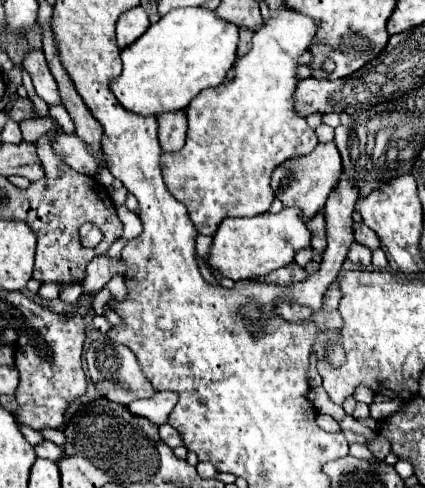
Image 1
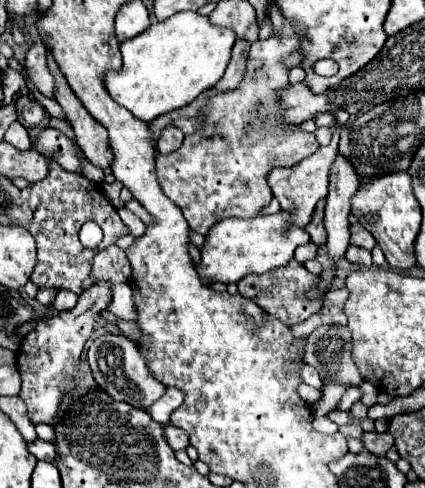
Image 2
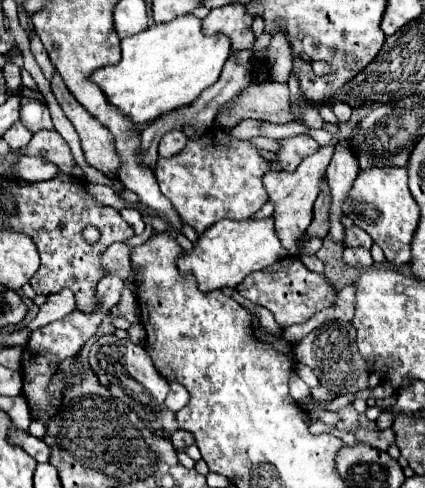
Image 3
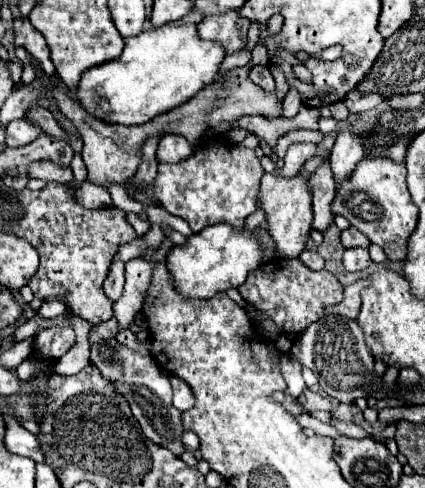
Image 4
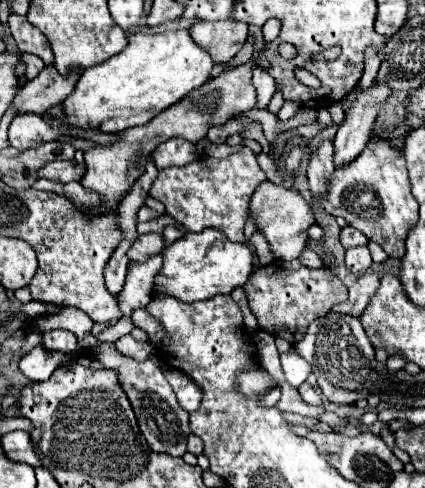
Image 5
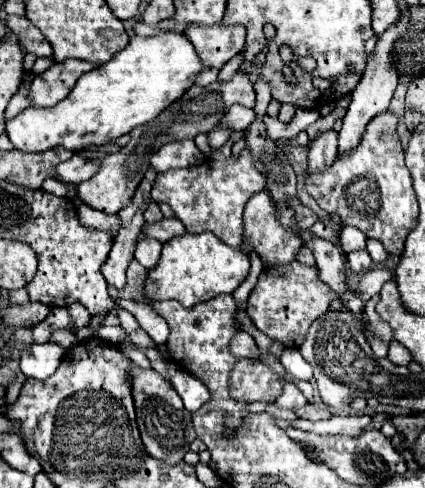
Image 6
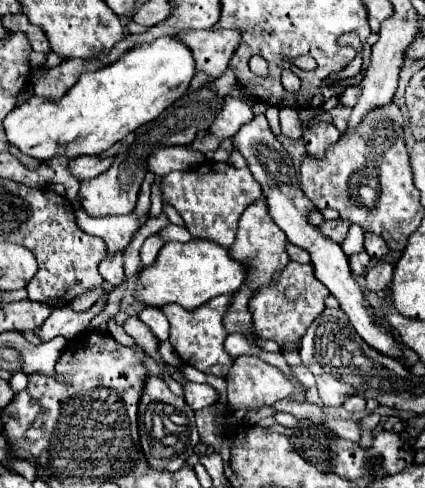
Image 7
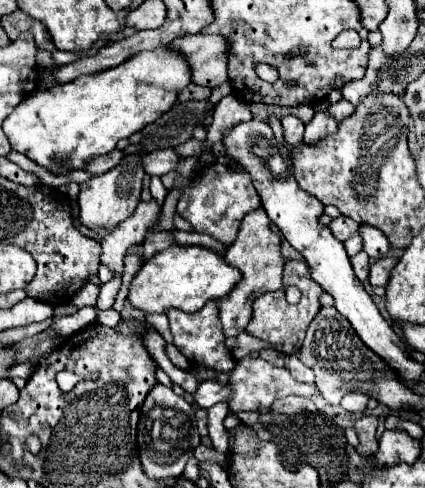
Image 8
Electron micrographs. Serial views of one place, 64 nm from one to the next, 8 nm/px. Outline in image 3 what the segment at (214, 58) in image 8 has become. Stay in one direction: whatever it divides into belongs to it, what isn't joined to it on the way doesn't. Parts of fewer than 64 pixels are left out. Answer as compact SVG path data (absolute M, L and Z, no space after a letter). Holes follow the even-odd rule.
M228 4L216 10L210 10L210 14L202 20L204 34L224 34L230 38L232 50L244 50L252 48L254 34L250 30L252 16L246 12L244 4Z

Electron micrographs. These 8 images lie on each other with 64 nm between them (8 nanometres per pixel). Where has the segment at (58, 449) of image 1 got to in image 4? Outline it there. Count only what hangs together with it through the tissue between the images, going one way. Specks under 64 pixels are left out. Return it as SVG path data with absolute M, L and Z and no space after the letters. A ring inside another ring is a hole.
M6 416L6 436L4 436L4 444L12 454L18 456L26 456L30 460L34 460L36 464L44 462L42 450L38 440L34 438L34 434L30 434L28 430L24 430L16 418Z

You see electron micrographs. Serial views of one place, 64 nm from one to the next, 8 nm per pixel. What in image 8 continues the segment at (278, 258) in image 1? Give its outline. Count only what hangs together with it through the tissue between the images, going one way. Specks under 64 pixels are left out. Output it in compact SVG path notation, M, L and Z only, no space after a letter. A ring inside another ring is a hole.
M172 244L168 250L156 252L152 258L144 260L128 286L128 302L144 314L164 314L170 308L198 312L208 300L224 298L240 278L240 272L228 266L218 252L202 246Z

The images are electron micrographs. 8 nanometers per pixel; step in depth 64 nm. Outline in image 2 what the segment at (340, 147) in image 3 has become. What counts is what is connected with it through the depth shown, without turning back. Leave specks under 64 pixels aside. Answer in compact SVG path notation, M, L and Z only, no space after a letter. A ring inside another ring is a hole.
M338 154L338 158L332 164L330 174L330 186L326 196L326 232L328 232L328 252L332 260L338 260L344 256L346 248L350 246L350 198L358 190L358 176L352 164L344 160L344 156Z

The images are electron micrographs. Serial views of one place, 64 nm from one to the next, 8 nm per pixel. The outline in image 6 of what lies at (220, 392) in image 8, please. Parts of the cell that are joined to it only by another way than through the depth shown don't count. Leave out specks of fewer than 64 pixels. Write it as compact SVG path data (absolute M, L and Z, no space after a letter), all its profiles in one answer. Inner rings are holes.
M168 362L168 372L170 372L170 378L172 378L174 390L184 400L184 408L186 410L196 412L202 404L208 402L210 392L208 392L208 388L198 378L186 374L184 370L180 370L178 364L172 364L172 362Z

